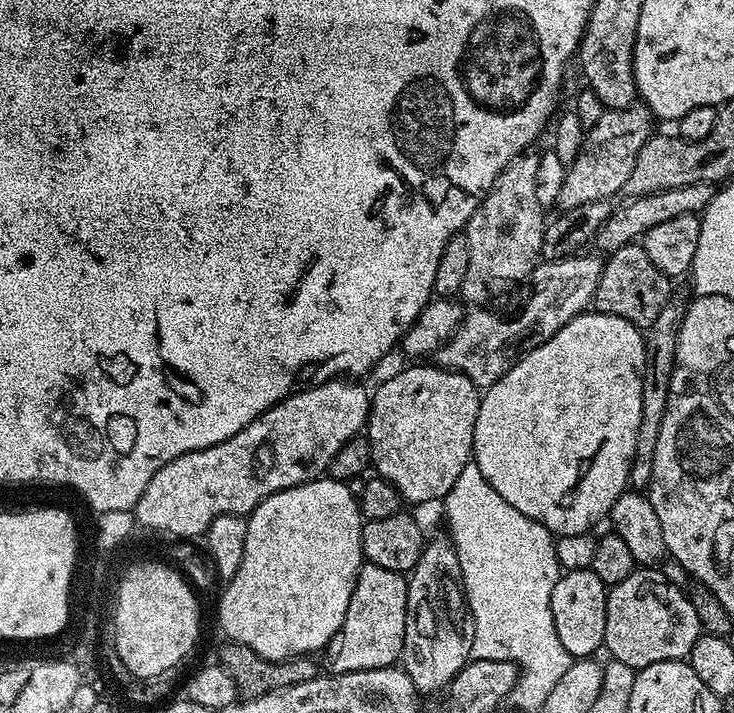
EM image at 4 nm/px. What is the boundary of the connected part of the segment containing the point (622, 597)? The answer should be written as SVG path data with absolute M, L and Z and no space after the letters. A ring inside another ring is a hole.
M640 566L630 578L622 578L622 582L608 588L604 648L611 659L637 670L654 666L654 662L684 660L691 657L692 647L701 635L698 614L687 591L671 584L663 571Z

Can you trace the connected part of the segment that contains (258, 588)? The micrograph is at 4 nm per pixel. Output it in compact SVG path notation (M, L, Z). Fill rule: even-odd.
M317 478L308 480L293 488L270 494L247 517L246 550L242 550L242 566L238 566L238 574L223 585L224 593L220 596L220 628L225 632L227 639L234 644L250 646L254 654L267 660L293 660L296 656L306 656L319 653L327 649L330 638L342 626L342 618L346 618L346 606L350 606L350 594L354 594L356 579L362 565L365 563L362 550L362 526L364 520L360 515L360 502L358 496L351 493L347 483L343 480L331 478Z

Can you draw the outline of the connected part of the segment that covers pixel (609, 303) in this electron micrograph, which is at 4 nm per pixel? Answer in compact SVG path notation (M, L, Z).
M633 242L622 246L604 260L594 308L597 312L626 318L626 322L630 322L634 327L647 330L654 318L658 318L662 306L666 306L673 299L672 284L669 276L662 274L662 270L658 270L654 262L650 262L643 243Z

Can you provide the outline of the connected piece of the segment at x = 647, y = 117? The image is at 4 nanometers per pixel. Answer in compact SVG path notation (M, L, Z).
M640 102L628 109L604 111L602 118L585 131L582 150L578 150L574 162L567 165L566 182L562 182L562 194L558 194L559 207L586 206L586 202L607 200L623 193L626 178L630 178L630 170L634 170L638 150L642 150L649 136L653 135L652 124L652 111Z

